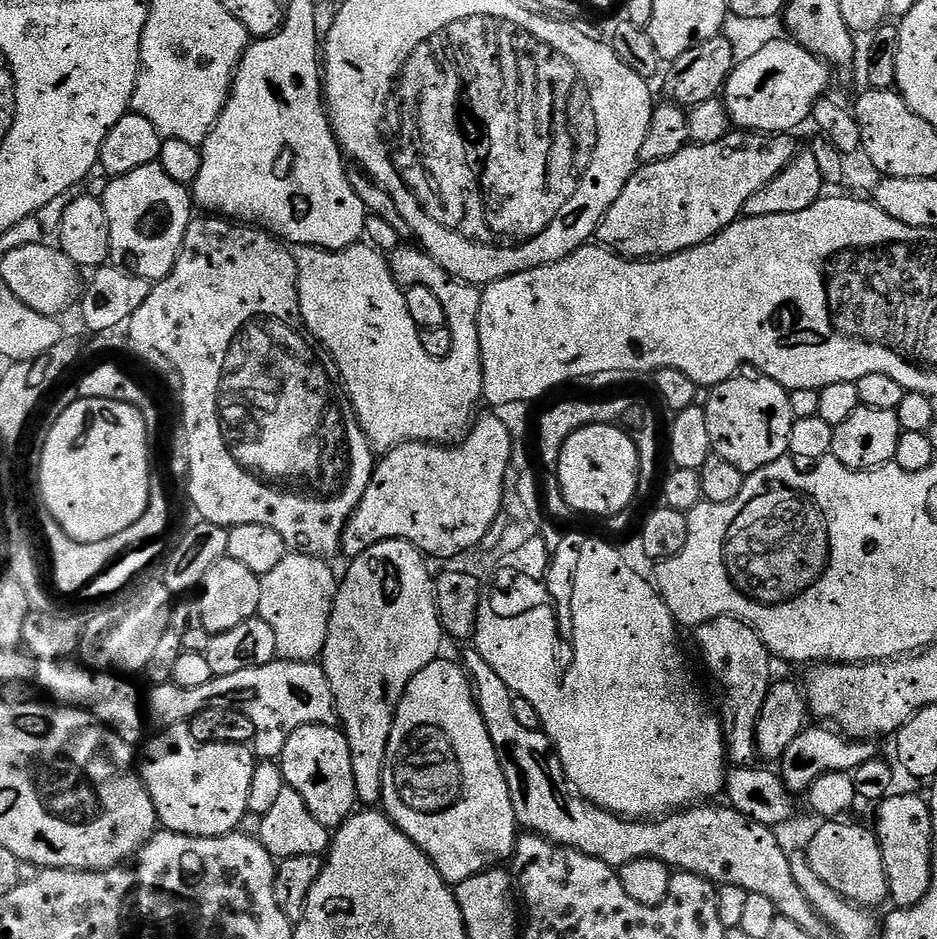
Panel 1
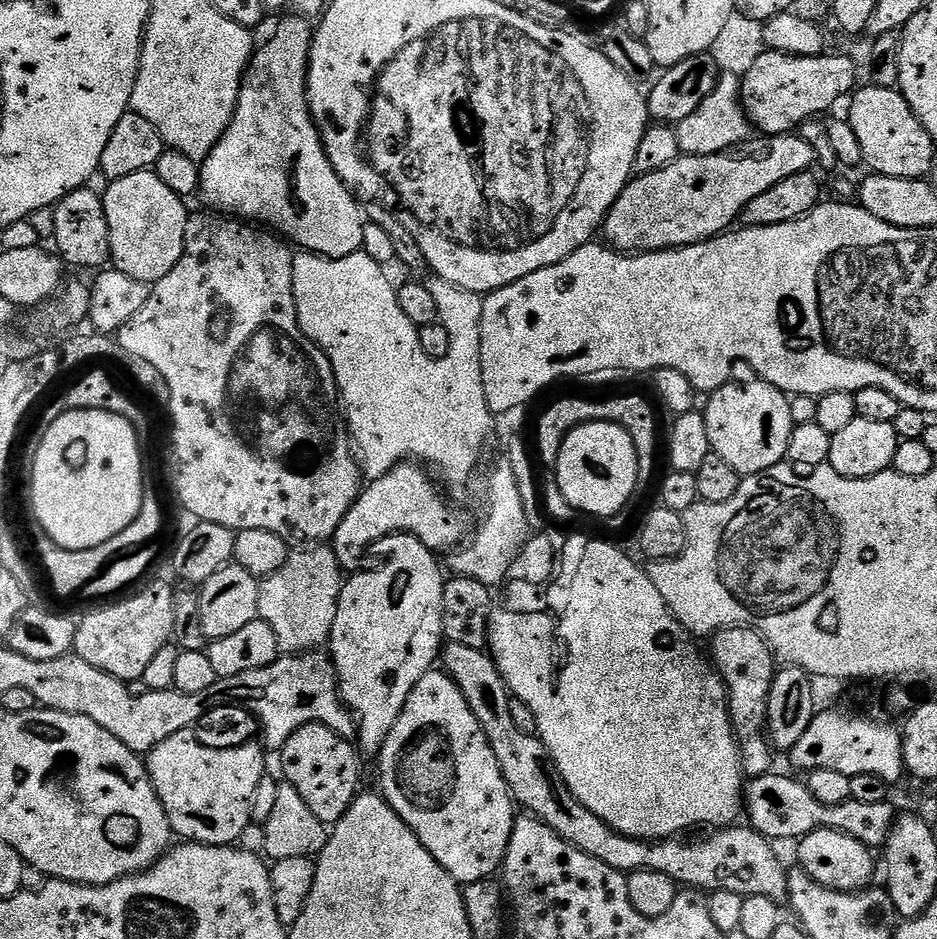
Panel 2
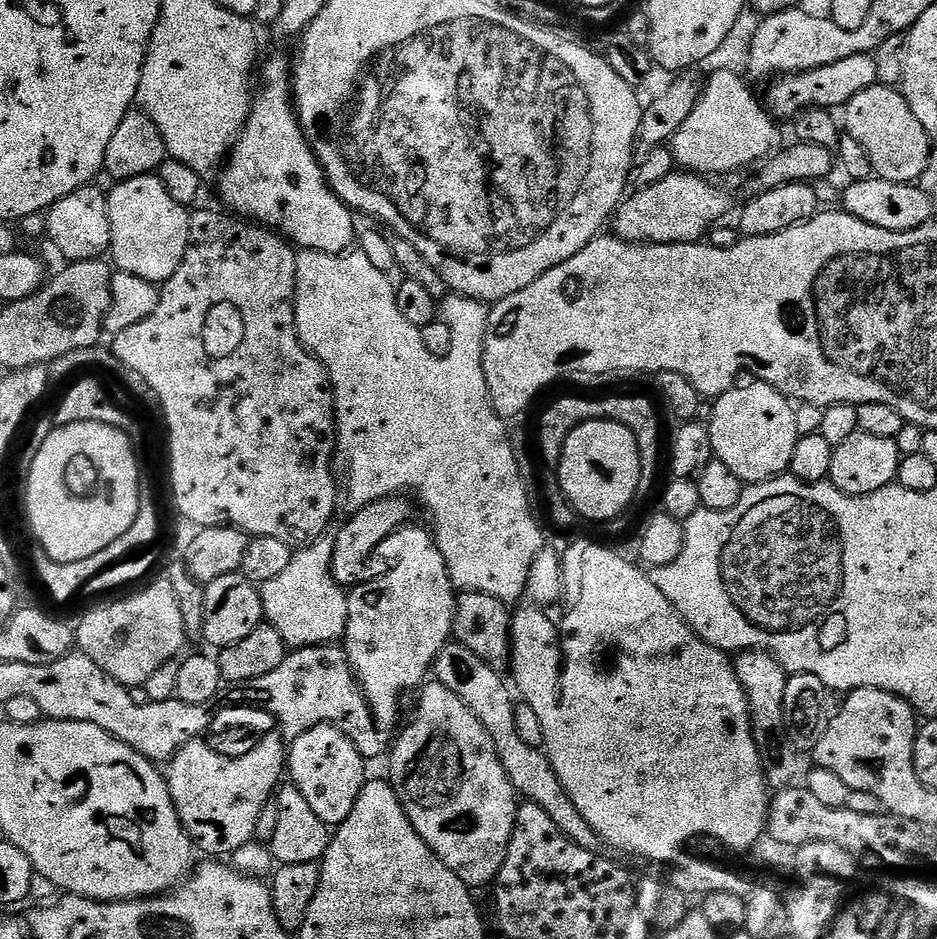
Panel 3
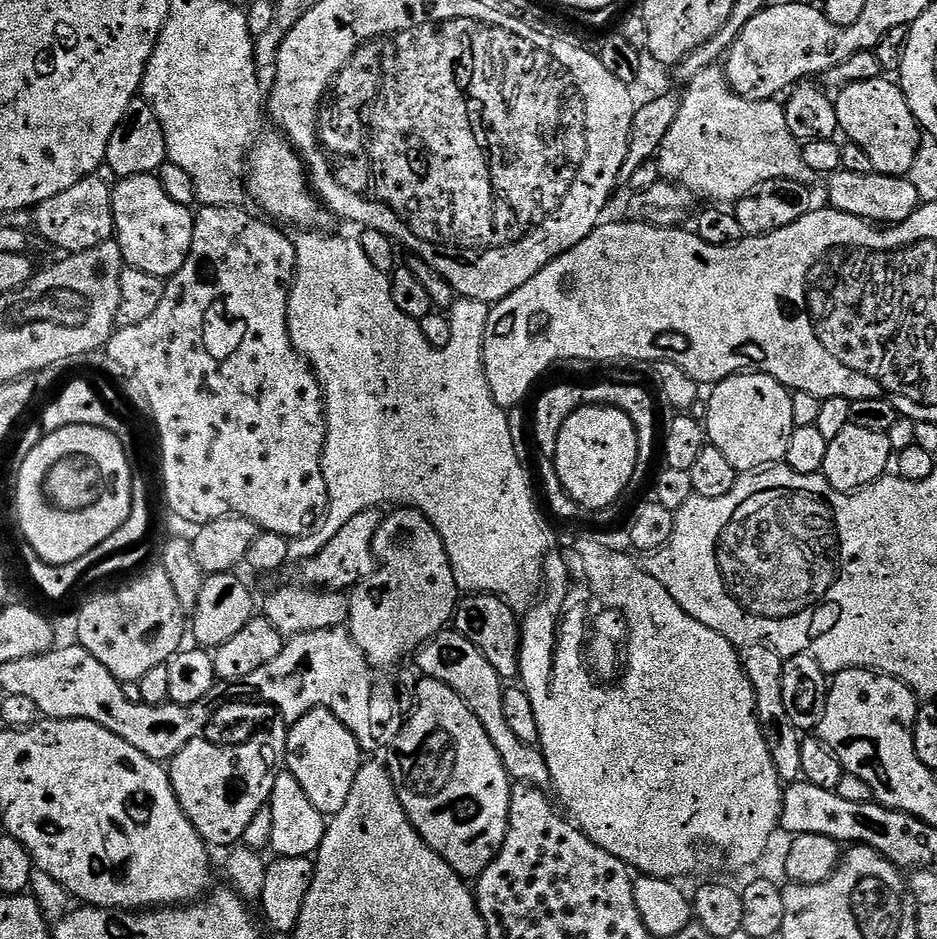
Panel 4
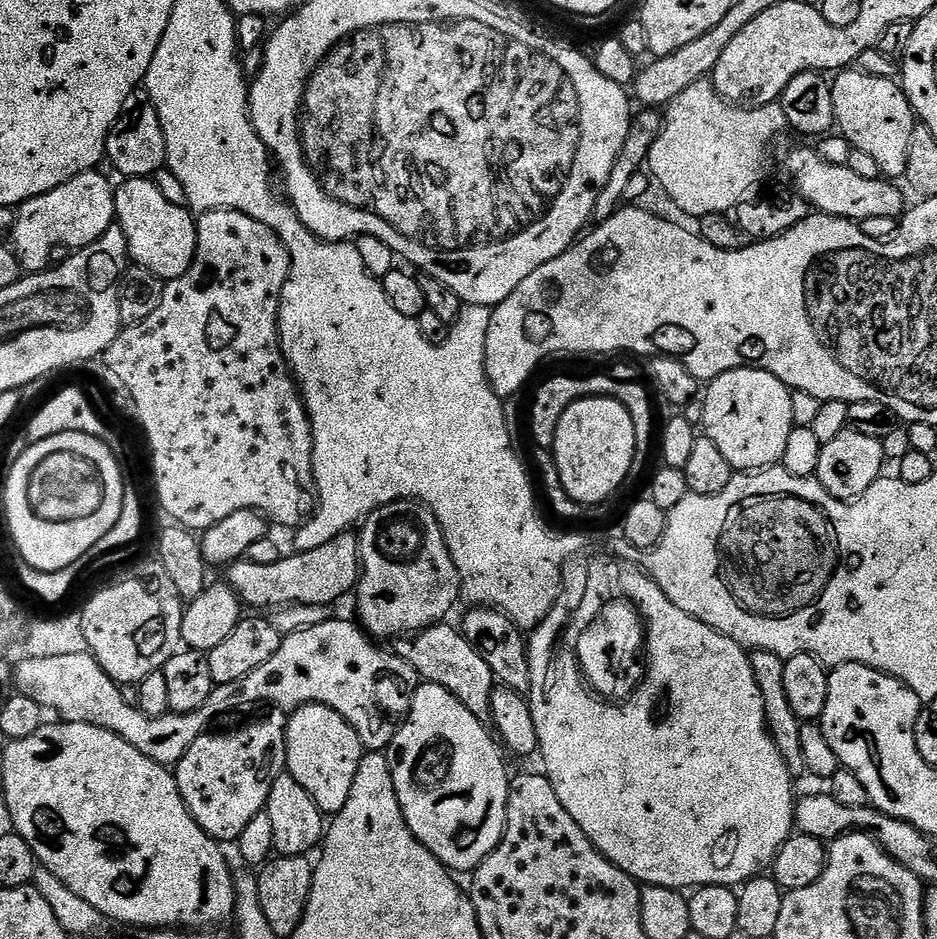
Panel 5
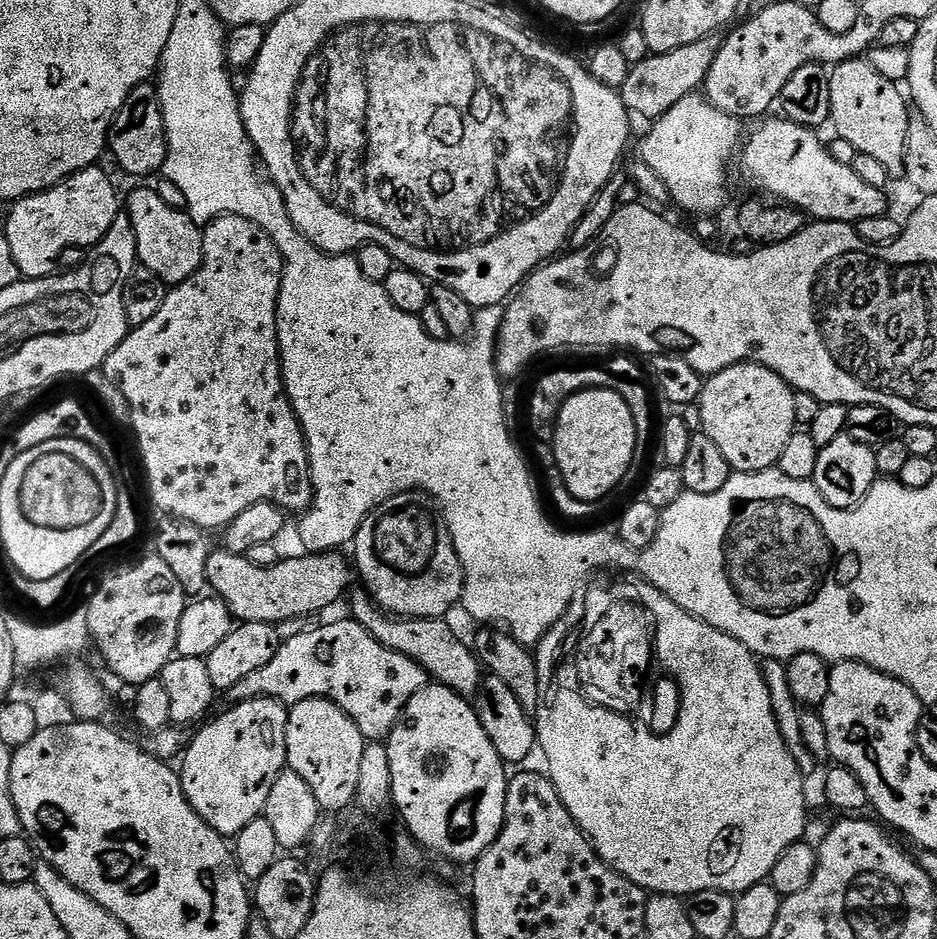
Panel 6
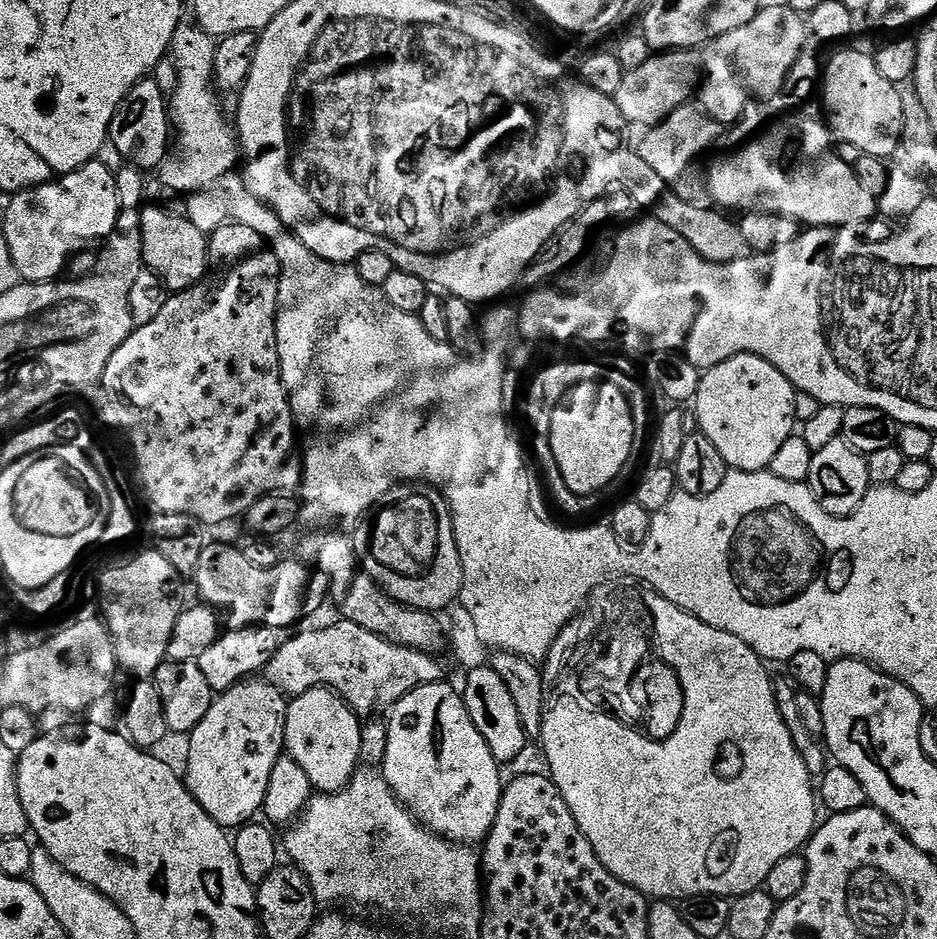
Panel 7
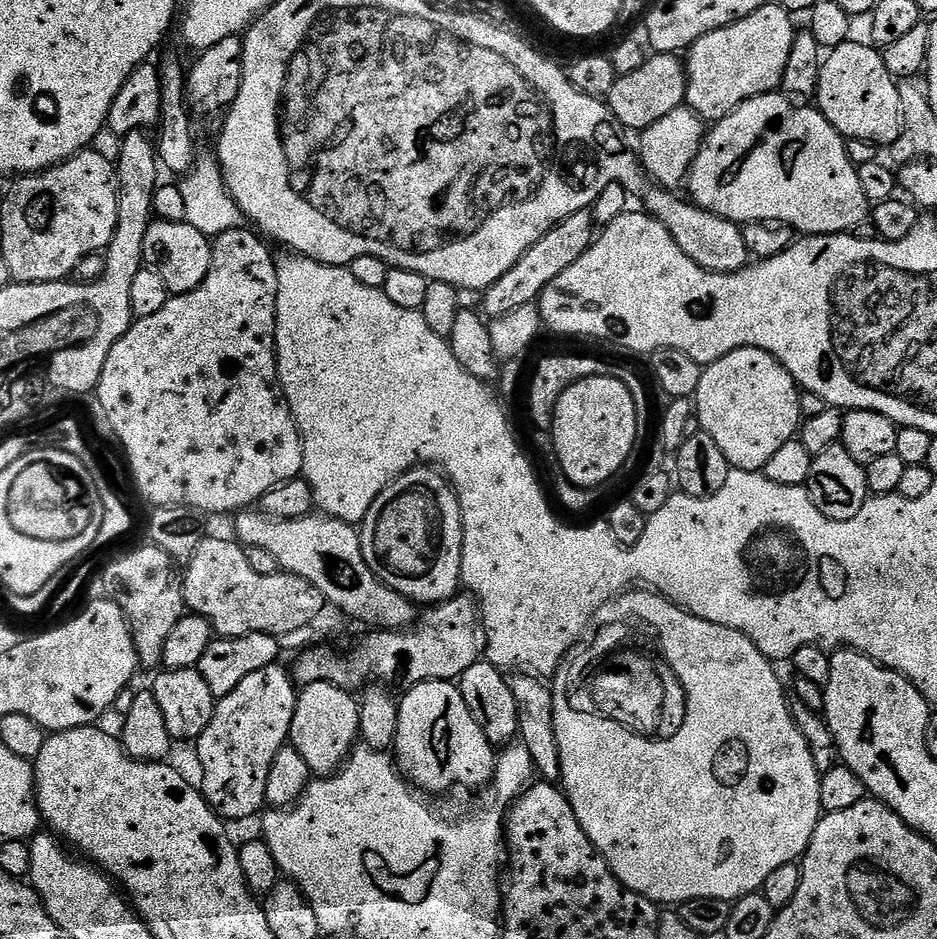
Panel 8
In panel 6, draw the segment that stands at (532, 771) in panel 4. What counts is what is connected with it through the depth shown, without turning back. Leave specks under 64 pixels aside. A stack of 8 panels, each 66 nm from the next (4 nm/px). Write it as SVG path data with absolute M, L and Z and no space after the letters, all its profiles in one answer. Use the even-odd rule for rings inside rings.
M359 591L352 596L351 619L358 621L375 640L382 642L382 646L416 660L435 683L443 684L445 688L454 690L459 696L475 697L480 690L482 679L480 657L469 645L467 648L460 641L459 634L447 624L449 622L447 619L393 618L383 608L377 606L367 591Z

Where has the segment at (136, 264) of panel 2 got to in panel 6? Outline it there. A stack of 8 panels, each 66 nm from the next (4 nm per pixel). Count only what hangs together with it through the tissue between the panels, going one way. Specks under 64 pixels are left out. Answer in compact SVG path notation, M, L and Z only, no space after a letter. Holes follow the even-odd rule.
M155 187L136 188L126 196L126 214L134 226L134 238L136 239L136 259L143 267L148 268L158 278L162 278L164 283L169 286L175 286L186 282L198 270L198 266L204 257L204 233L201 225L195 224L188 217L187 211L183 208L166 206L162 198L156 193Z

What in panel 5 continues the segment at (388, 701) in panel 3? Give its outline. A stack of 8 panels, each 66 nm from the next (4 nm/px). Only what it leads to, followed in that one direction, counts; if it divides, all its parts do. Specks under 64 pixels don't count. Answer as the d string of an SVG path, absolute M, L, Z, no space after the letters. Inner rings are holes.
M399 500L370 513L358 532L358 564L362 569L354 588L356 608L360 611L358 620L369 637L377 641L391 641L441 623L456 600L461 599L460 575L454 566L454 558L450 558L442 526L428 505L421 504L419 500Z

